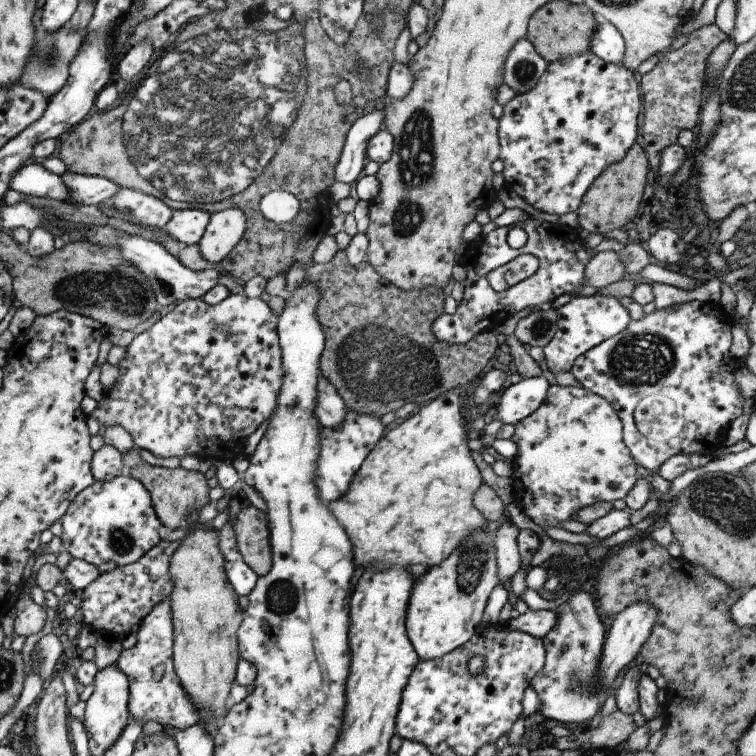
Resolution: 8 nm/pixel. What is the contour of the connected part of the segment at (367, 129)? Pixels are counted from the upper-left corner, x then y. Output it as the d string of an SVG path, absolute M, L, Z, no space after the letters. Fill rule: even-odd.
M379 105L370 114L362 115L348 131L339 163L335 168L335 182L354 184L362 175L368 141L380 130L385 110Z

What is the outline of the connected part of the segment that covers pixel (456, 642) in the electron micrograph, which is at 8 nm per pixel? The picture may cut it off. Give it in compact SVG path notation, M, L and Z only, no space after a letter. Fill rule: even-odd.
M474 531L462 541L439 565L429 569L415 580L408 599L405 627L408 638L422 660L438 659L452 652L463 644L478 630L483 619L483 612L490 593L501 582L496 562L496 533Z

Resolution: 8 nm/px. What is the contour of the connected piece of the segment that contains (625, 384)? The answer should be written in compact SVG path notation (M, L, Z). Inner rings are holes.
M690 301L689 303L680 303L676 310L660 309L655 310L640 320L631 319L628 326L620 331L618 335L607 338L604 342L597 344L594 348L587 350L580 355L572 365L571 373L576 377L581 387L604 397L615 408L623 424L623 439L632 458L638 466L644 466L652 472L652 475L659 471L670 457L676 455L710 455L713 457L718 448L724 446L724 440L729 425L742 414L745 399L738 391L738 386L734 383L734 370L744 366L745 359L737 359L731 355L730 347L733 339L731 326L734 319L728 315L719 304L703 303L700 301Z

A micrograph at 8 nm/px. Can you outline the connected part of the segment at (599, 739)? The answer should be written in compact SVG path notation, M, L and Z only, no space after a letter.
M616 709L611 715L603 716L592 731L591 748L615 749L636 729L632 715Z

